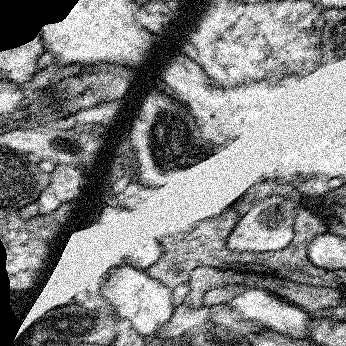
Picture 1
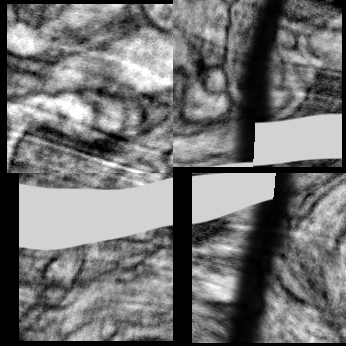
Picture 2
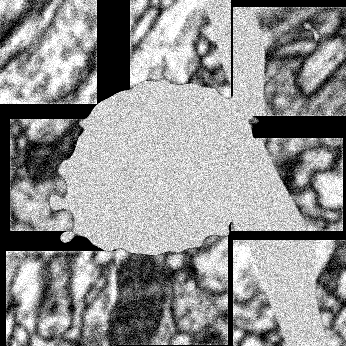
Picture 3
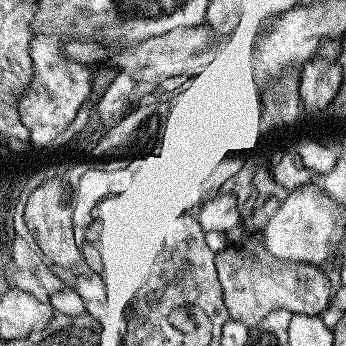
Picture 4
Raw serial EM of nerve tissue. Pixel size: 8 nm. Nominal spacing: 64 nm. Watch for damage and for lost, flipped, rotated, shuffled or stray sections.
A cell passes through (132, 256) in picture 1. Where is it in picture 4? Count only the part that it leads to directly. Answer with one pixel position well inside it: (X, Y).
(218, 213)

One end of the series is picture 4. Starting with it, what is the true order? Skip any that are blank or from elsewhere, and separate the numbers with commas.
4, 2, 3, 1

